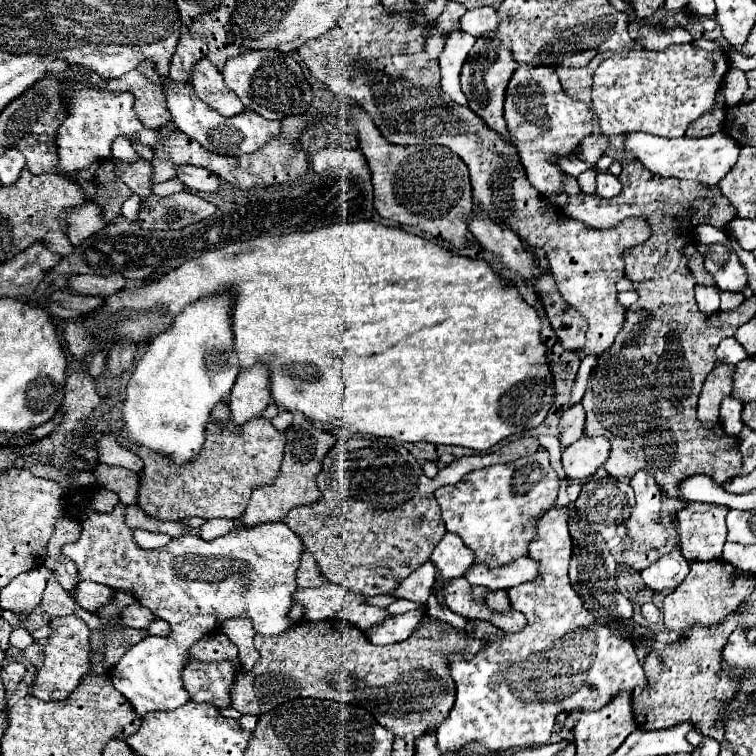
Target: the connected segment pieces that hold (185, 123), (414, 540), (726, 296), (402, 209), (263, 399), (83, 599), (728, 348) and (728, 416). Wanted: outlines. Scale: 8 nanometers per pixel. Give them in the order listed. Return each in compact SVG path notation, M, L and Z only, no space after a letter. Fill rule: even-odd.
M150 62L140 64L138 70L142 70L144 76L148 76L152 82L158 82L164 88L168 110L172 114L172 122L176 124L176 128L182 130L184 134L188 134L190 138L196 138L198 144L202 144L204 148L208 148L214 154L224 154L224 156L250 154L250 152L256 152L258 148L262 148L262 144L266 144L266 140L272 140L280 132L278 120L266 120L256 112L242 112L234 118L218 116L210 106L206 106L206 104L202 104L202 100L198 100L198 96L190 84L176 84L168 78L160 80L160 76L154 72Z
M360 436L360 438L348 440L344 444L336 444L334 448L330 448L330 452L326 454L326 460L324 460L324 468L318 474L318 488L322 492L320 500L294 508L288 514L286 524L292 532L296 532L302 538L306 550L314 554L320 572L330 582L342 584L346 590L356 592L356 594L364 594L364 596L388 594L406 576L410 576L418 566L422 566L428 560L434 546L440 542L440 538L446 532L442 518L440 518L438 504L434 500L434 492L440 486L456 484L464 474L468 474L476 468L506 464L506 462L530 456L538 450L538 446L540 444L536 438L518 438L498 452L456 458L450 466L442 468L438 472L438 476L428 480L418 464L418 460L414 456L406 456L406 448L402 442L396 442L392 438L376 440L370 436Z
M722 292L720 294L720 298L722 298L722 304L720 304L720 310L734 310L734 308L738 308L742 302L744 302L744 296L738 292L738 294L732 294L732 292Z
M354 106L352 114L372 174L376 212L408 230L448 240L458 248L464 246L470 208L474 208L470 176L464 160L442 146L392 146L360 106Z
M266 364L242 368L234 382L228 402L234 424L240 426L250 418L260 416L262 410L270 404L270 400L270 372Z
M80 582L76 584L72 598L80 608L88 612L96 612L102 604L106 604L106 600L112 598L112 588L96 582Z
M724 340L720 346L718 346L718 360L720 362L726 362L726 364L738 364L742 360L746 360L746 352L744 348L734 342L734 340Z
M726 396L726 398L722 400L722 408L720 408L720 420L722 420L724 430L726 430L730 436L738 436L738 432L742 432L742 428L744 428L742 420L740 420L742 408L744 408L744 402L742 402L740 398Z

